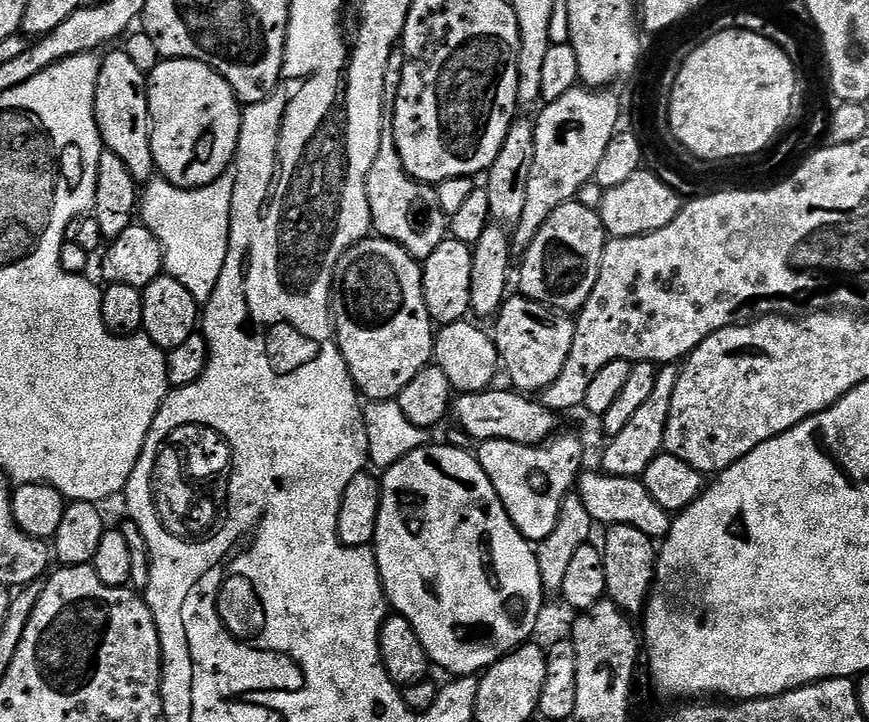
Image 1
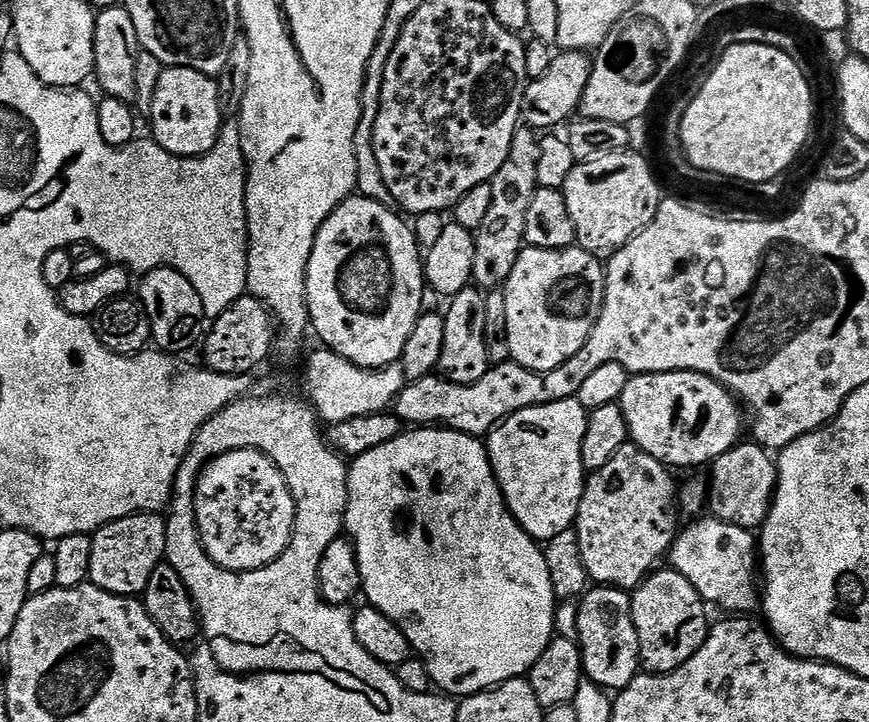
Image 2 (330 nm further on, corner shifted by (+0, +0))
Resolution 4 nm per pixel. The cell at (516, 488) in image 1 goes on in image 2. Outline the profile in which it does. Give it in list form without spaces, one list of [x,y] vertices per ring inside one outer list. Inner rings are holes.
[[[574,398],[550,402],[515,412],[487,437],[488,457],[506,506],[537,542],[547,542],[576,523],[586,483],[582,438],[586,438],[588,413]]]

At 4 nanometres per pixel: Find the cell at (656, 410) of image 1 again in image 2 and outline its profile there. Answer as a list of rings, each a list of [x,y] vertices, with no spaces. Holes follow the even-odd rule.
[[[629,442],[622,446],[622,450],[618,450],[618,454],[614,454],[614,458],[610,458],[610,462],[606,462],[606,466],[602,466],[602,470],[587,477],[574,529],[589,581],[609,588],[635,590],[660,564],[659,560],[667,557],[668,549],[678,535],[678,484],[676,488],[671,474],[673,475],[661,460],[656,460]]]

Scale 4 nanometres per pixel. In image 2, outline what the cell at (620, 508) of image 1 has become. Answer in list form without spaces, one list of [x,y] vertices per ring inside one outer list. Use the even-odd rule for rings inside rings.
[[[707,518],[692,524],[677,535],[666,557],[670,568],[685,576],[701,598],[709,605],[717,604],[728,614],[748,614],[758,604],[758,540],[749,529],[728,524],[724,520]]]

